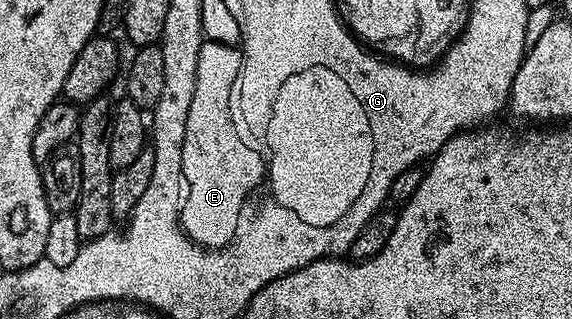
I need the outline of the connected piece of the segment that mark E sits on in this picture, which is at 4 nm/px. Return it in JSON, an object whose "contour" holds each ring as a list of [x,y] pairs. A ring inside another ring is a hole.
{"contour":[[[205,40],[198,50],[197,69],[195,70],[195,86],[191,94],[191,108],[187,117],[186,137],[183,138],[183,175],[186,178],[185,205],[181,211],[181,229],[190,240],[203,248],[227,248],[233,243],[243,224],[243,213],[249,195],[261,188],[266,179],[267,164],[262,153],[256,152],[254,145],[240,136],[232,122],[231,106],[234,100],[234,89],[240,81],[242,49],[240,47]]]}

